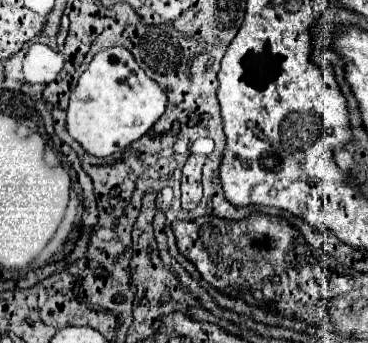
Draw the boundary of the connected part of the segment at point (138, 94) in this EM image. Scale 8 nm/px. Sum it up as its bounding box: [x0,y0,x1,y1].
[67,46,167,158]

